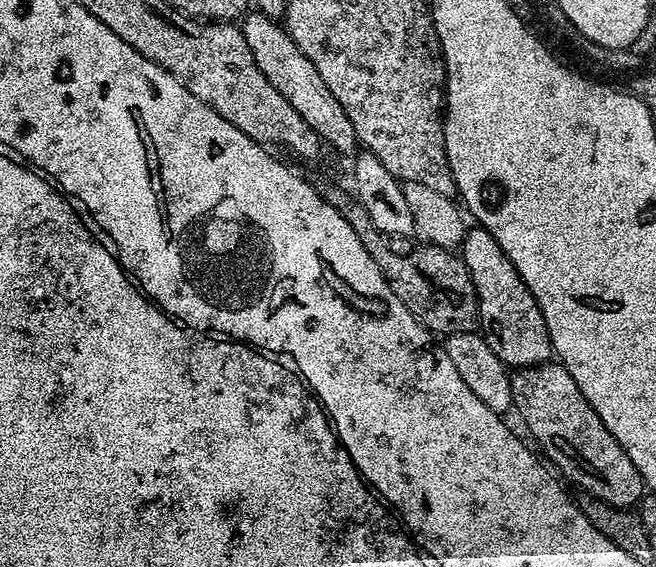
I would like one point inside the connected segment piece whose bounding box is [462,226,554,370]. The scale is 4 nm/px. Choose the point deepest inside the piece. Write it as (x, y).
(511, 322)

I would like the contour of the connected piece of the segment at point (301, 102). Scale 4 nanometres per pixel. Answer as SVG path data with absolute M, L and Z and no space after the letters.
M255 10L249 11L239 25L240 33L246 38L246 46L250 46L250 54L254 54L254 62L258 62L258 70L266 74L266 82L302 114L302 122L320 136L325 145L328 144L336 152L355 153L358 148L356 131L350 126L350 118L346 118L346 110L338 103L338 98L330 94L330 86L322 82L322 74L314 70L314 62L298 50L294 38L289 36L283 23L270 19Z

